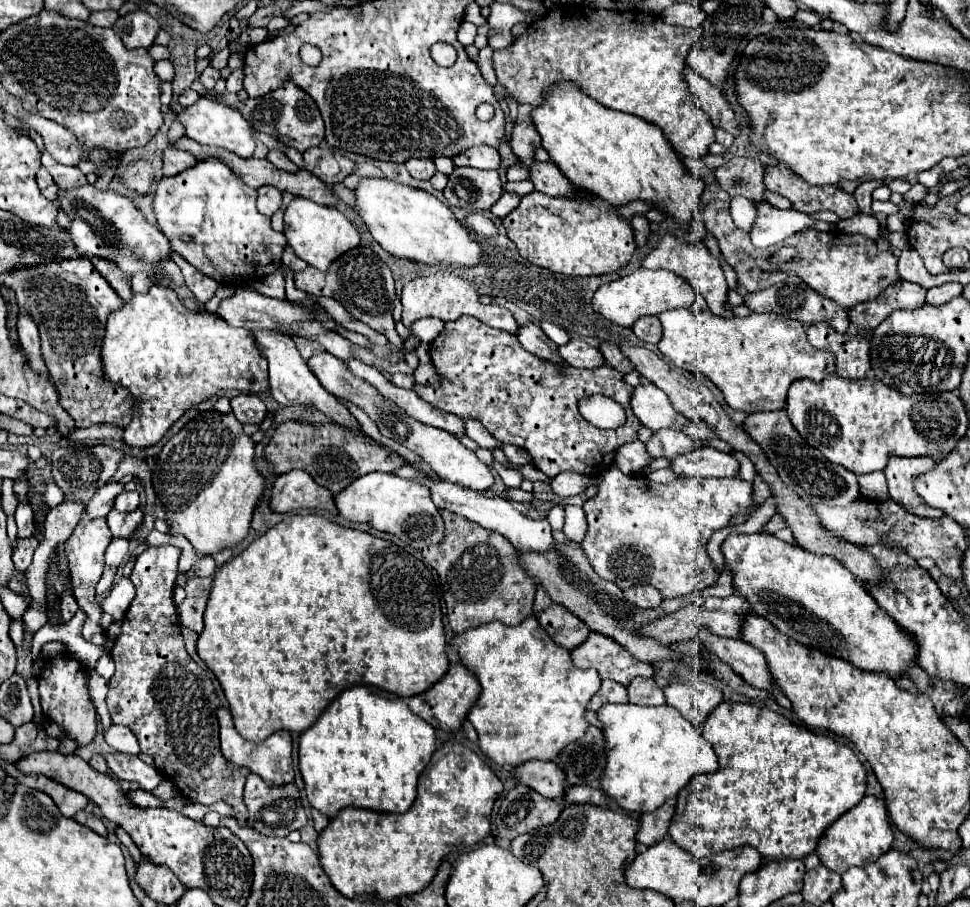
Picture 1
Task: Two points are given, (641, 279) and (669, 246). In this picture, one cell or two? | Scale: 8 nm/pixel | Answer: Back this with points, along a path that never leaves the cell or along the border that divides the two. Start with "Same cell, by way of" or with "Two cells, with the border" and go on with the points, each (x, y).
Two cells, with the border (641, 267), (648, 270), (669, 270), (677, 274), (692, 286), (694, 292), (699, 297)

